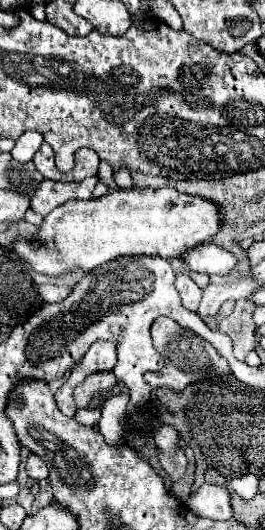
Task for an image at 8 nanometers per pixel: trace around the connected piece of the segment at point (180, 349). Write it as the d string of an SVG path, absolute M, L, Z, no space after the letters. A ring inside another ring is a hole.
M161 316L159 320L153 320L151 324L151 336L153 336L153 346L157 352L165 358L165 364L157 372L145 372L145 380L149 382L151 388L171 388L171 390L183 390L187 384L197 382L201 378L209 376L223 376L229 374L227 360L217 354L217 350L197 336L195 332L189 332L181 328L175 320L169 320L167 316Z

